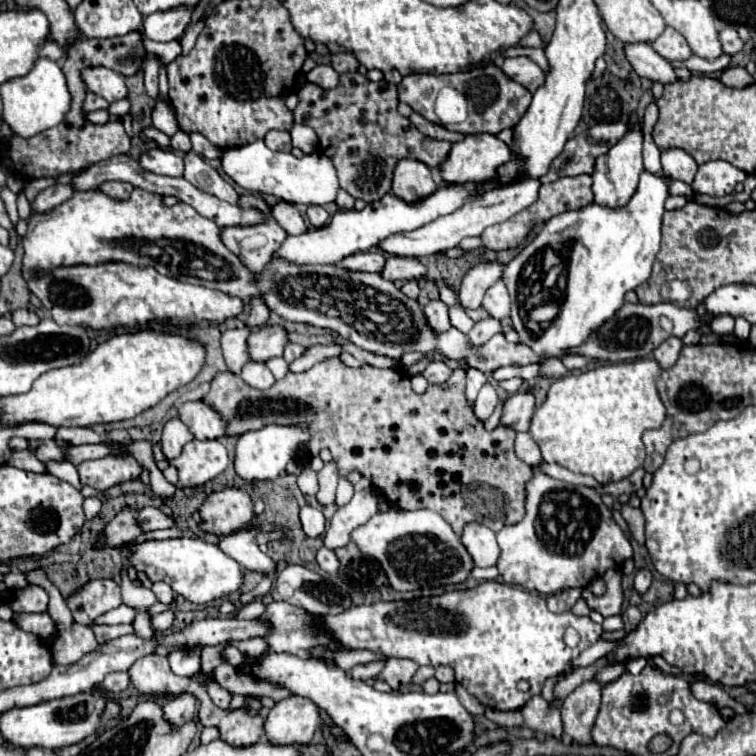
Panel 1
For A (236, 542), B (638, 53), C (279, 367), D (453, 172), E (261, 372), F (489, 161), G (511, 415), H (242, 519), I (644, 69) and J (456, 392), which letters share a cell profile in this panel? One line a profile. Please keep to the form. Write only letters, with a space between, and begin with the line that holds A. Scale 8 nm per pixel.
A
B I
C
D F
E
G
H
J

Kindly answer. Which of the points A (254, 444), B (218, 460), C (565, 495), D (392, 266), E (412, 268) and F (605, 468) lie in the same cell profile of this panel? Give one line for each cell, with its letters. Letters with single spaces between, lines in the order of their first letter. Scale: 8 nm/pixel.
A
B
C
D E
F

